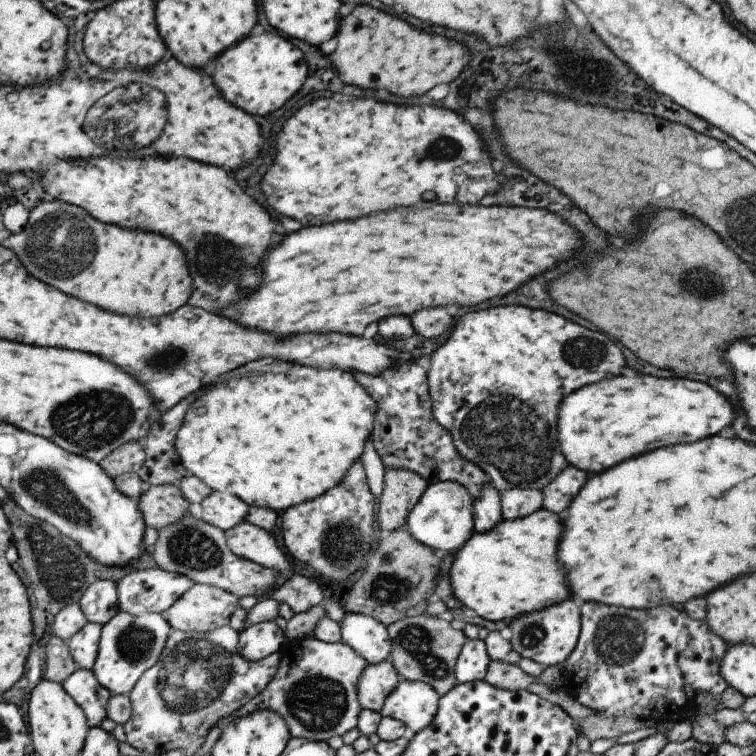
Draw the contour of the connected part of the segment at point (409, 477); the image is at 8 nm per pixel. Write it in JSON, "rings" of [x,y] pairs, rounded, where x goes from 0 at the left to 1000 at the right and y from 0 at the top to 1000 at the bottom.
{"rings":[[[508,622],[505,651],[497,657],[497,694],[503,705],[533,698],[536,683],[552,667],[567,640],[550,624]]]}

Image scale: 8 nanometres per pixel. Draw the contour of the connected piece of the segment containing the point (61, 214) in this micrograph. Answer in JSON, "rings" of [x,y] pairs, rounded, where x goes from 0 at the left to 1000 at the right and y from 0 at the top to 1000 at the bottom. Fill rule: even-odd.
{"rings":[[[79,265],[54,266],[37,280],[37,290],[25,310],[13,308],[4,324],[15,329],[25,347],[49,370],[75,381],[93,393],[130,405],[156,417],[173,421],[213,418],[242,405],[253,389],[253,368],[247,360],[247,347],[239,328],[210,310],[165,304],[147,296],[134,296],[123,291],[107,275]]]}

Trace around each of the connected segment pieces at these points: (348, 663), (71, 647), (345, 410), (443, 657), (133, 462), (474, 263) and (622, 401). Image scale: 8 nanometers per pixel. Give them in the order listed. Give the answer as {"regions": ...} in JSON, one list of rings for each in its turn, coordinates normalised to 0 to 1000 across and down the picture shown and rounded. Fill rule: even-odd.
{"regions":[[[[403,841],[394,848],[381,847],[372,854],[368,864],[369,881],[366,881],[364,894],[343,918],[315,937],[313,948],[327,947],[337,939],[358,939],[374,950],[385,975],[414,980],[431,980],[440,975],[451,975],[456,968],[471,962],[478,934],[472,929],[470,905],[480,884],[487,880],[475,865],[456,851],[431,851],[413,841]]],[[[112,824],[112,828],[99,836],[87,853],[91,865],[98,873],[102,884],[120,886],[128,870],[130,849],[132,845],[132,828],[128,825]]],[[[388,484],[385,495],[327,495],[324,500],[316,497],[290,497],[284,503],[284,508],[279,513],[263,516],[261,526],[247,537],[239,566],[234,569],[230,590],[237,603],[237,611],[242,614],[242,619],[247,622],[249,628],[255,628],[271,643],[279,646],[279,649],[290,649],[306,652],[313,656],[316,661],[321,661],[328,669],[357,672],[361,676],[372,677],[380,675],[389,667],[411,661],[425,656],[427,651],[438,648],[440,643],[446,643],[451,638],[451,632],[456,630],[459,619],[475,608],[483,585],[491,577],[491,566],[493,566],[493,556],[496,556],[496,545],[499,545],[499,534],[483,519],[483,513],[478,508],[472,508],[467,493],[448,488],[423,488],[402,484]]],[[[566,812],[528,819],[513,825],[511,833],[517,849],[513,873],[522,884],[528,901],[562,902],[582,921],[606,905],[602,877],[610,862],[610,851],[618,847],[612,836],[597,831],[594,823]]],[[[171,583],[148,595],[131,611],[131,619],[147,631],[180,626],[189,616],[192,606],[189,583]]],[[[575,270],[570,275],[541,275],[541,286],[538,286],[538,275],[525,275],[525,278],[515,278],[515,280],[501,280],[501,283],[488,283],[472,291],[454,291],[454,294],[438,294],[438,296],[425,296],[425,299],[406,299],[393,304],[393,310],[382,310],[374,312],[372,320],[356,331],[348,333],[345,341],[345,376],[340,378],[340,384],[308,402],[308,405],[298,405],[290,407],[284,415],[298,418],[300,423],[327,434],[327,437],[345,437],[353,442],[361,442],[366,450],[374,450],[380,444],[398,444],[398,442],[433,442],[433,439],[443,439],[443,442],[456,442],[456,444],[479,444],[480,434],[488,431],[491,426],[499,426],[509,418],[517,415],[533,415],[541,418],[549,410],[557,407],[567,407],[567,405],[589,405],[589,402],[604,402],[604,405],[627,405],[636,402],[647,394],[657,394],[665,392],[676,384],[681,384],[687,376],[692,376],[697,368],[726,357],[737,349],[737,339],[742,339],[745,344],[755,339],[755,333],[763,328],[766,320],[766,310],[742,294],[739,286],[729,286],[724,278],[700,278],[700,275],[673,275],[673,272],[618,272],[618,270]]],[[[813,497],[790,508],[776,508],[750,521],[737,540],[737,585],[751,614],[771,624],[795,624],[827,606],[888,590],[896,585],[919,585],[948,574],[970,553],[962,529],[935,508],[906,500],[858,500],[858,497]]]]}

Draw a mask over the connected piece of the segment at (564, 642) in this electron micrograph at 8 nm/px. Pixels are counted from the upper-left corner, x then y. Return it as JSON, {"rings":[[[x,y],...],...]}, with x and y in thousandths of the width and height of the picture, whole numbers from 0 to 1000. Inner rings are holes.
{"rings":[[[753,791],[731,799],[721,807],[688,812],[673,821],[676,857],[687,865],[688,870],[696,870],[716,878],[718,882],[729,882],[743,877],[755,865],[763,849],[767,835],[767,798],[759,791]]]}

